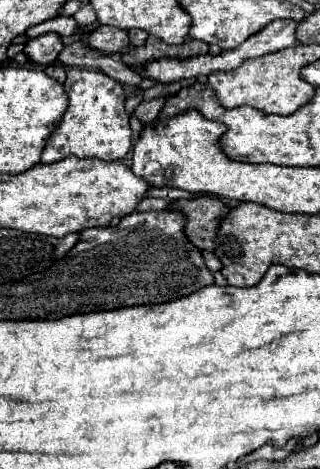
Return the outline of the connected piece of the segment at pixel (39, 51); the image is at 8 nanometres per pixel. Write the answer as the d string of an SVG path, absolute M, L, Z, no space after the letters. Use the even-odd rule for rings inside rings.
M45 33L41 37L31 39L25 45L23 53L27 53L27 61L31 61L35 65L49 65L49 63L53 63L57 59L61 49L63 49L61 35L57 35L57 33Z

